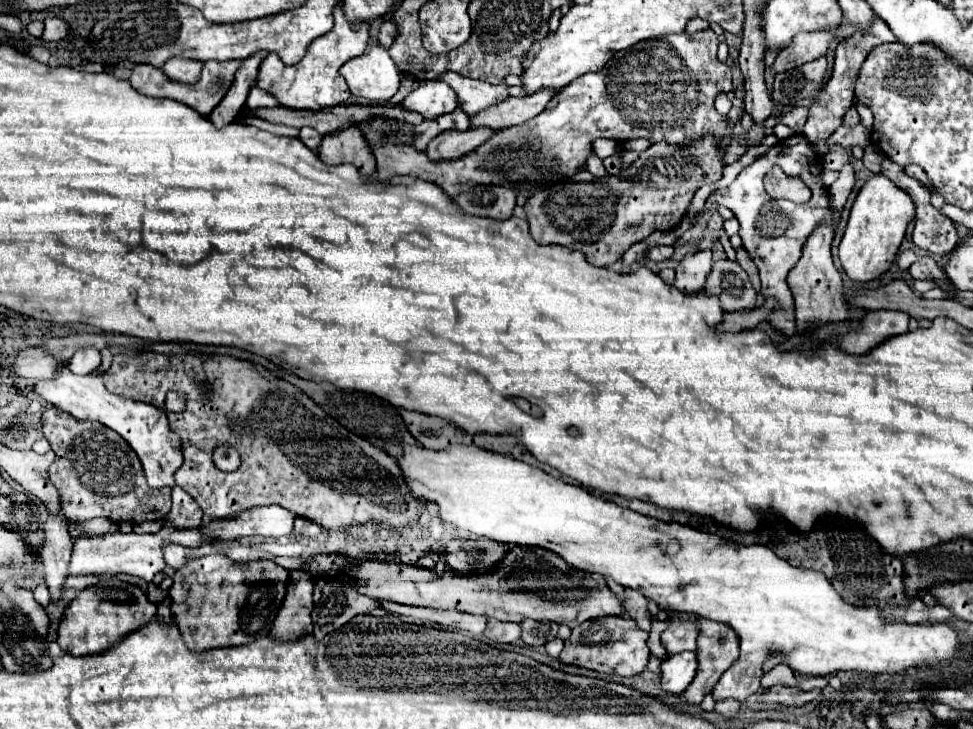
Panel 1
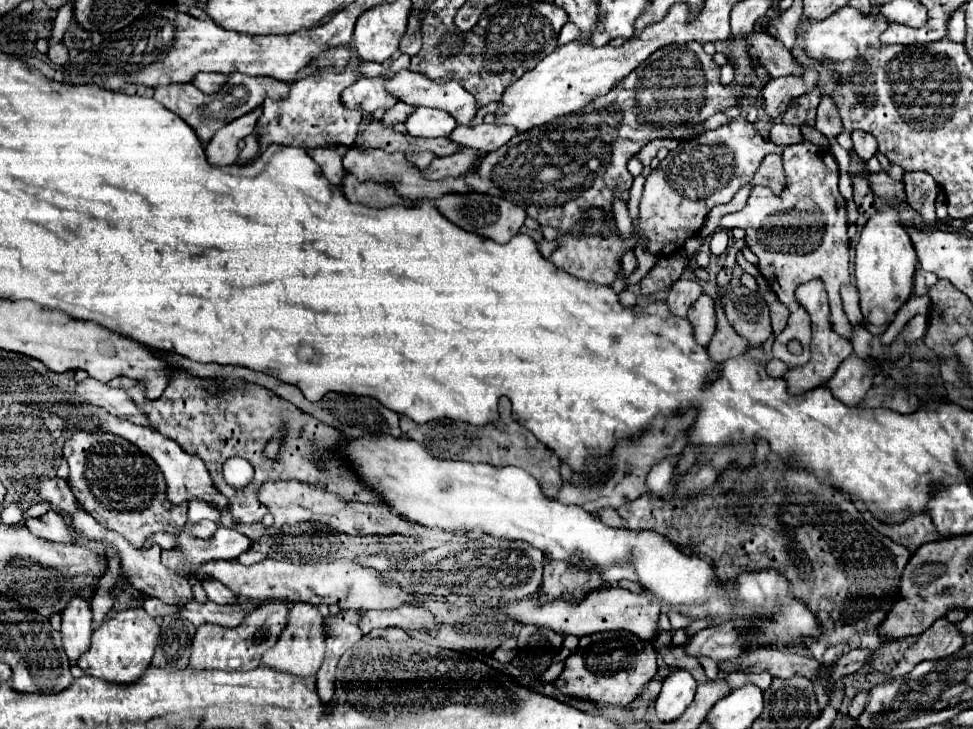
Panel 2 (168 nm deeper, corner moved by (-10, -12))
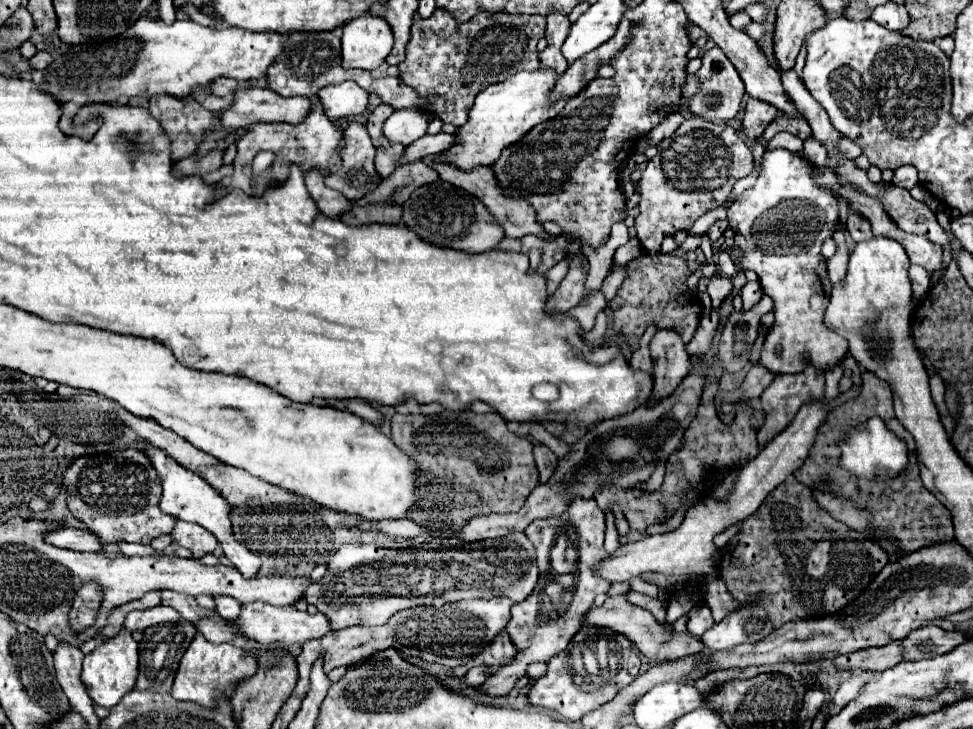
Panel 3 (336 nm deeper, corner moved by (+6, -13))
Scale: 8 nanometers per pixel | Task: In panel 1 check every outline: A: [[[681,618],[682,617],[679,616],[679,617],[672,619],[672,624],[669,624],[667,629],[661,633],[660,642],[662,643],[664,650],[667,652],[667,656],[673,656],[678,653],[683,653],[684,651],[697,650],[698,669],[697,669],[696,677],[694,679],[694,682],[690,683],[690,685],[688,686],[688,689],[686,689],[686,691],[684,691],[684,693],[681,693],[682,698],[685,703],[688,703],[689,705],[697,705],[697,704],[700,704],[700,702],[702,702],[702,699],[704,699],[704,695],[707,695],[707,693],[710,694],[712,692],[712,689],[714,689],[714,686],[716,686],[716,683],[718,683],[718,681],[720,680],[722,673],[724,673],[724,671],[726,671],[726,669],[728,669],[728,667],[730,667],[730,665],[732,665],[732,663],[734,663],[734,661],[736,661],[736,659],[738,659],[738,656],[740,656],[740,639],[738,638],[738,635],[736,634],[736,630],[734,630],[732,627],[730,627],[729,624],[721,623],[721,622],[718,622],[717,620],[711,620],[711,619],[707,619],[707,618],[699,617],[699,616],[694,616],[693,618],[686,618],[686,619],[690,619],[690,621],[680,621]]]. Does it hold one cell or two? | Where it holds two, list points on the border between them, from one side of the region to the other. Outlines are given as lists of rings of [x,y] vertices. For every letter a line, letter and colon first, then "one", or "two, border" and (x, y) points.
A: two, border (693, 618), (698, 627), (696, 637), (697, 649)

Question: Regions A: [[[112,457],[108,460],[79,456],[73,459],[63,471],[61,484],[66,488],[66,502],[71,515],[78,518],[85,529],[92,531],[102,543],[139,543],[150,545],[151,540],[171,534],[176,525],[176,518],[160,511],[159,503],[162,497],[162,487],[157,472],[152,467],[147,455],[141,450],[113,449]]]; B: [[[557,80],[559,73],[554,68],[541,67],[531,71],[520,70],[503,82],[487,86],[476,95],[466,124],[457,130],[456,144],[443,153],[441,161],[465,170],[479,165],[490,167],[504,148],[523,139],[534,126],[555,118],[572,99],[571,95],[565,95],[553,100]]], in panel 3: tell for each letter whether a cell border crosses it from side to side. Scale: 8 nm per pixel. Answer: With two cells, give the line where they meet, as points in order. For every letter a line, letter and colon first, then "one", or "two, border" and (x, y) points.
A: one
B: one

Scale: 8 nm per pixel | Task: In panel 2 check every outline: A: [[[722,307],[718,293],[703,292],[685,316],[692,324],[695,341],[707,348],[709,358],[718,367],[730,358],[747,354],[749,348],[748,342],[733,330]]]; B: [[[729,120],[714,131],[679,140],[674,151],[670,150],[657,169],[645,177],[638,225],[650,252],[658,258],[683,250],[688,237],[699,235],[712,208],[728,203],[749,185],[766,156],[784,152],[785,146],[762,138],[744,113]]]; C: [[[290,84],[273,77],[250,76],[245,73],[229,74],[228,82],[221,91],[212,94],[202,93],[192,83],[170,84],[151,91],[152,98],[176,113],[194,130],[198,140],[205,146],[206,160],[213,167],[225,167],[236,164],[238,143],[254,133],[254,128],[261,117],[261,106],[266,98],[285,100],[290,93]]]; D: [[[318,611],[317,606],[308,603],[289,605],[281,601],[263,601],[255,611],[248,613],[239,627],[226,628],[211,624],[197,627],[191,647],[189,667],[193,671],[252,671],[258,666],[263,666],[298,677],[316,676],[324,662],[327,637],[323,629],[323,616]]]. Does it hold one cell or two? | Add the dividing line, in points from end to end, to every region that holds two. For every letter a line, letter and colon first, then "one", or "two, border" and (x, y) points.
A: two, border (714, 295), (716, 328), (707, 344), (707, 348)
B: one
C: two, border (260, 107), (258, 106), (254, 110), (250, 110), (222, 126), (205, 146)
D: two, border (290, 605), (286, 624), (281, 630), (277, 641), (259, 660), (260, 665)

